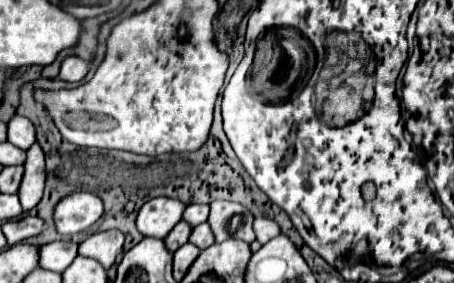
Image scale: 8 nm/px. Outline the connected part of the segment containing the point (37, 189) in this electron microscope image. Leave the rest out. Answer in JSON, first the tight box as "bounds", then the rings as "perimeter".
{"bounds":[19,145,45,211],"perimeter":[[[31,145],[27,151],[27,159],[25,159],[25,173],[19,185],[19,201],[23,211],[33,209],[41,197],[43,197],[43,185],[45,185],[45,155],[39,149],[39,145]]]}

